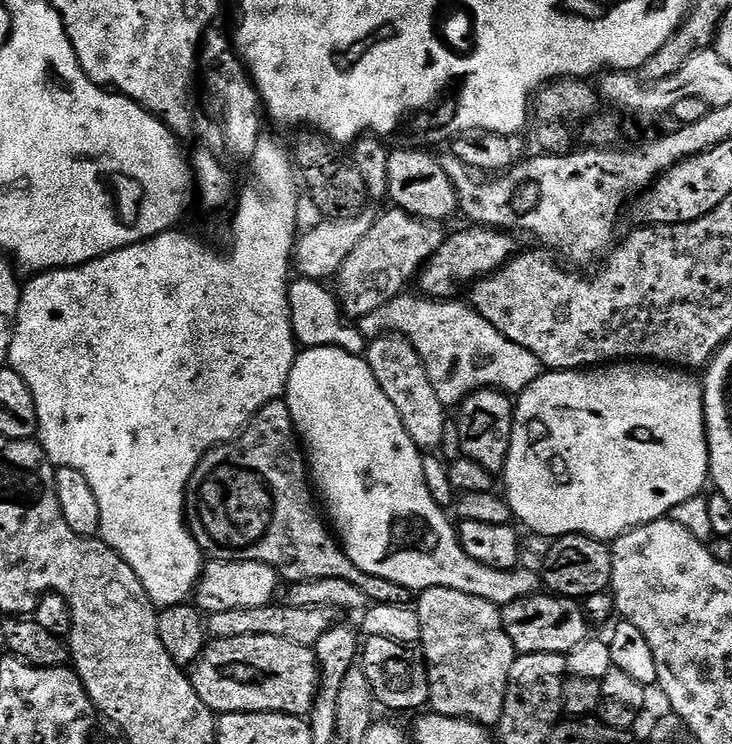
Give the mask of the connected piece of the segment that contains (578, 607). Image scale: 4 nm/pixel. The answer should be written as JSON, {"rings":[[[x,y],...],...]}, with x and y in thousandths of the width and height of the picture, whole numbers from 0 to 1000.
{"rings":[[[734,798],[704,806],[684,821],[691,852],[704,868],[706,878],[764,876],[775,879],[786,874],[805,853],[805,835],[798,827],[796,810],[777,801]]]}

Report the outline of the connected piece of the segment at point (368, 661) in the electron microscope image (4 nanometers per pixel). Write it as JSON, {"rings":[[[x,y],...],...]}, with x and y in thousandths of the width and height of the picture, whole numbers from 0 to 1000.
{"rings":[[[501,856],[492,874],[489,897],[500,906],[505,927],[511,927],[511,938],[520,953],[567,958],[574,954],[567,952],[581,950],[586,945],[587,906],[574,868],[538,863],[538,858]]]}

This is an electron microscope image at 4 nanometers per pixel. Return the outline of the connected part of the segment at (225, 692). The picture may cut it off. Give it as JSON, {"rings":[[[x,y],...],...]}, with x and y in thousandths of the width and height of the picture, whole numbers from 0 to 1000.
{"rings":[[[331,855],[290,860],[261,899],[260,913],[270,938],[291,960],[384,957],[419,964],[437,923],[437,901],[426,871],[391,863],[391,858]]]}

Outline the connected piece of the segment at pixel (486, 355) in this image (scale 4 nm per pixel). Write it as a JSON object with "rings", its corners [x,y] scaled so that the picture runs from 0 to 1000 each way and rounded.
{"rings":[[[548,395],[540,398],[533,406],[516,411],[514,419],[507,419],[499,425],[490,426],[489,435],[495,445],[503,450],[503,454],[512,454],[525,448],[545,449],[555,452],[557,458],[571,470],[577,487],[582,492],[582,503],[587,503],[587,513],[604,535],[608,546],[627,544],[628,539],[645,527],[652,527],[660,522],[675,522],[679,527],[691,527],[695,530],[709,530],[717,527],[734,508],[740,503],[740,492],[724,470],[708,465],[708,460],[697,460],[658,422],[653,422],[649,414],[638,407],[623,409],[628,406],[602,406],[594,401],[581,401],[578,397],[557,398]]]}

